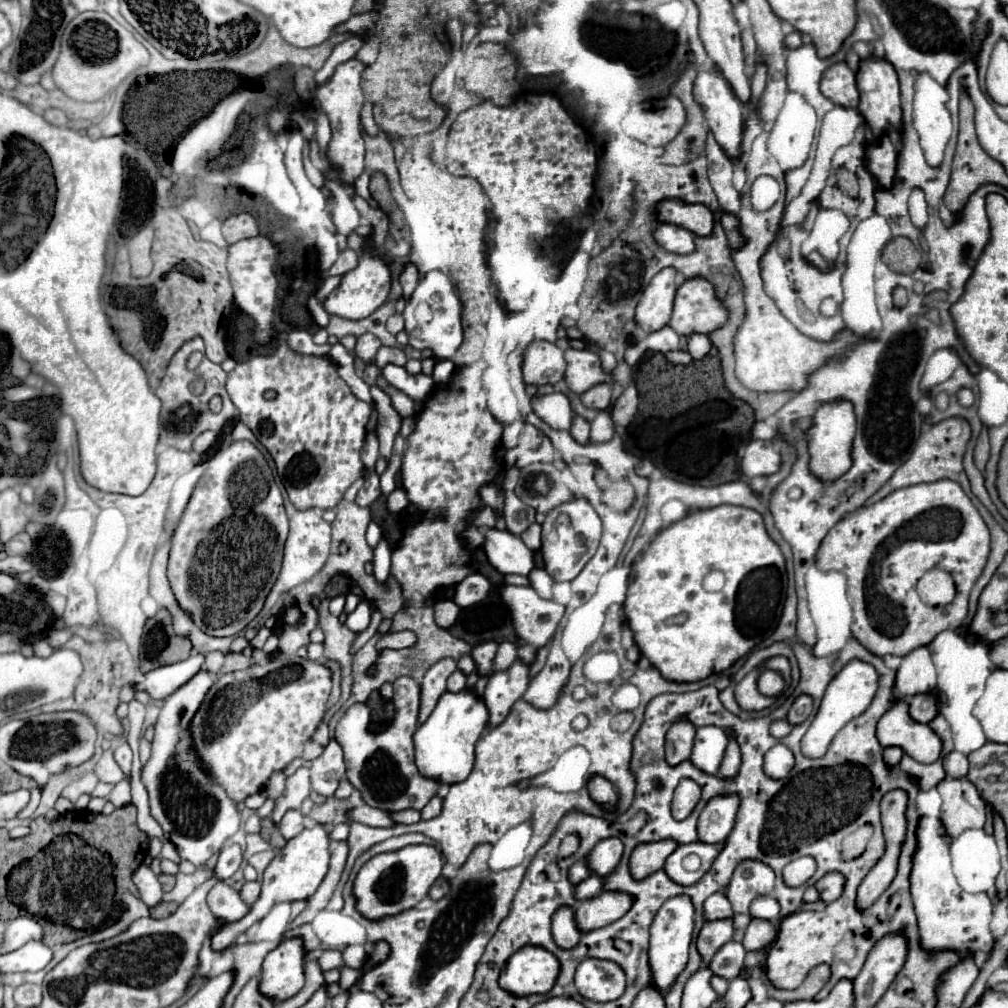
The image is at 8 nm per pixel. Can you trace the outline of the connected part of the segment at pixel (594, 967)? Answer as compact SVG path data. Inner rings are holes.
M585 959L575 971L575 989L591 1001L615 1001L625 993L625 973L613 961Z

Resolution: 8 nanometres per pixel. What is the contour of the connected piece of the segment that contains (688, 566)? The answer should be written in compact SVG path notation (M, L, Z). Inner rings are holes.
M719 505L713 509L693 511L681 521L665 527L657 535L657 539L643 551L641 559L631 565L627 599L623 603L627 623L633 631L639 651L669 681L693 683L707 679L713 673L723 673L737 659L741 659L737 657L739 653L745 655L743 643L749 643L749 637L741 635L735 625L735 589L739 589L739 581L743 581L743 577L747 577L751 569L763 569L763 565L775 565L775 569L783 569L785 559L781 549L767 535L763 517L753 509ZM713 569L725 573L725 587L717 593L709 593L703 589L703 579Z

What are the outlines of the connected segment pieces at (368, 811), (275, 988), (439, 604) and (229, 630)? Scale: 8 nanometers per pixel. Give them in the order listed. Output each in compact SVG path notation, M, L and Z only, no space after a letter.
M369 805L355 807L353 813L351 813L351 819L359 821L359 823L365 823L369 827L393 827L395 825L391 813L387 813L383 809L373 809Z
M285 939L277 949L273 949L263 961L259 993L275 1003L297 995L305 981L303 955L301 939Z
M439 599L439 601L435 601L433 609L435 609L435 623L441 629L449 629L449 627L455 625L455 619L459 615L459 607L451 599Z
M235 441L219 451L209 461L207 471L199 479L187 509L179 519L171 541L167 569L167 577L179 605L193 617L199 629L213 637L237 635L257 617L279 575L287 531L289 523L283 497L263 453L251 441Z

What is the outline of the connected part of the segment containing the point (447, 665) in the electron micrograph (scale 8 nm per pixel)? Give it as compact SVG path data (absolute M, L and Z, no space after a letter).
M441 659L437 661L423 677L421 681L421 711L419 711L419 723L425 723L427 717L433 713L439 697L445 693L445 683L451 673L455 673L457 663L453 659Z

